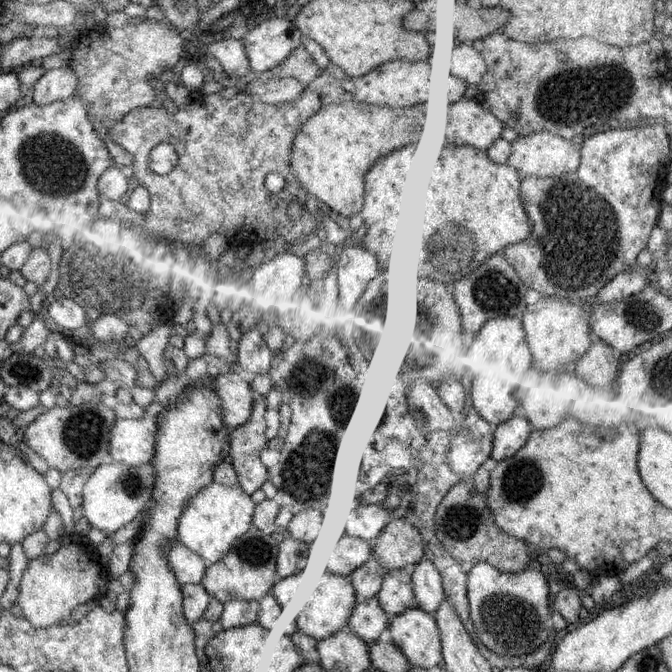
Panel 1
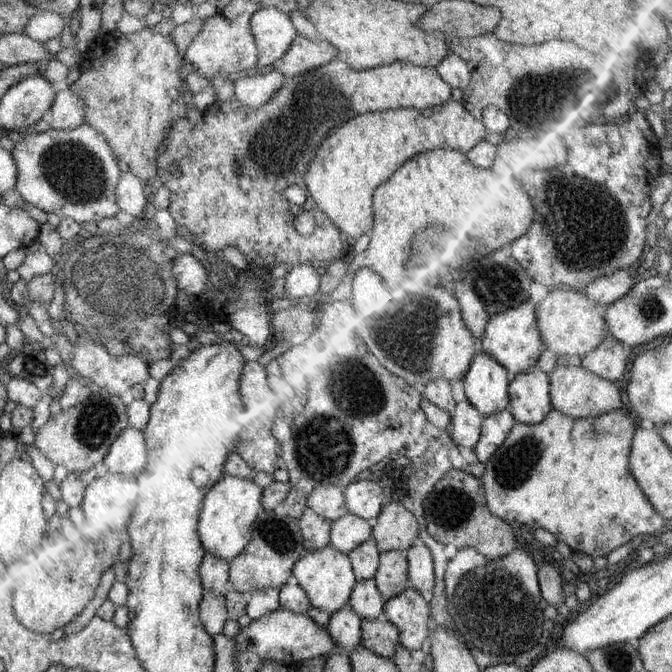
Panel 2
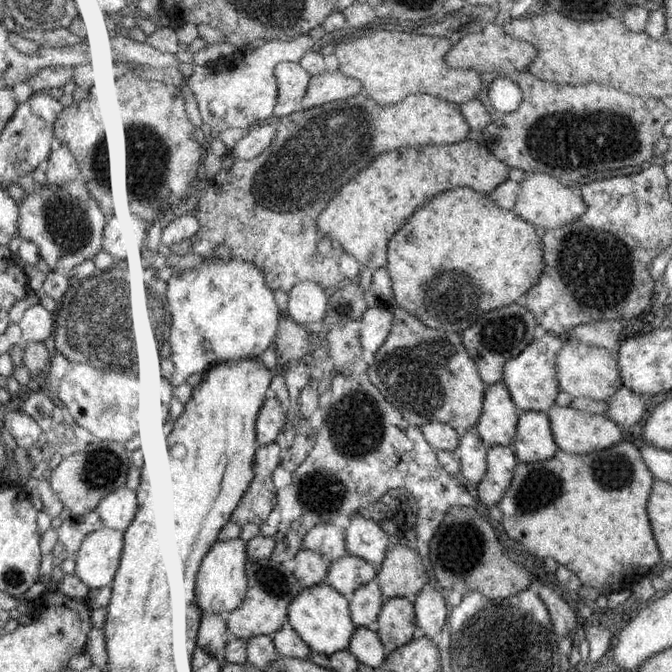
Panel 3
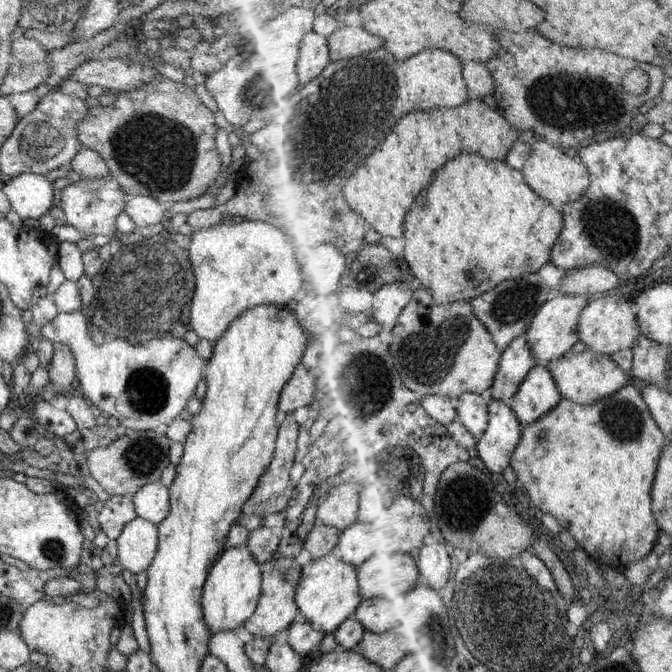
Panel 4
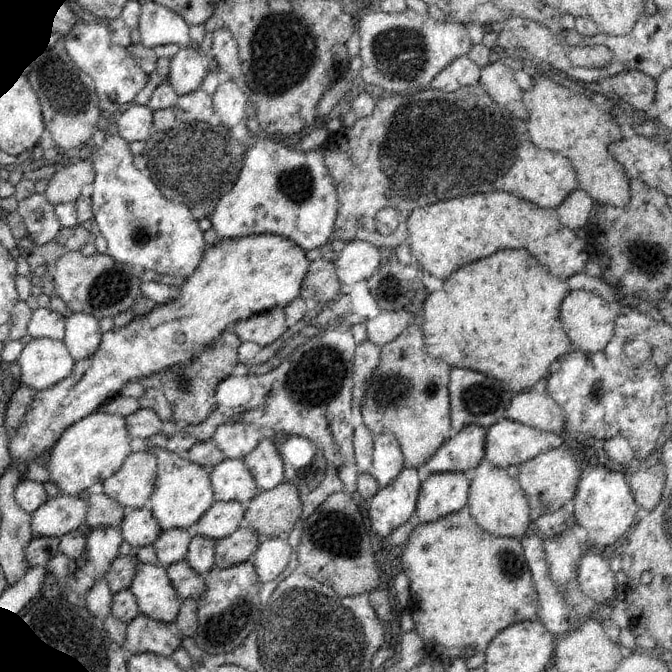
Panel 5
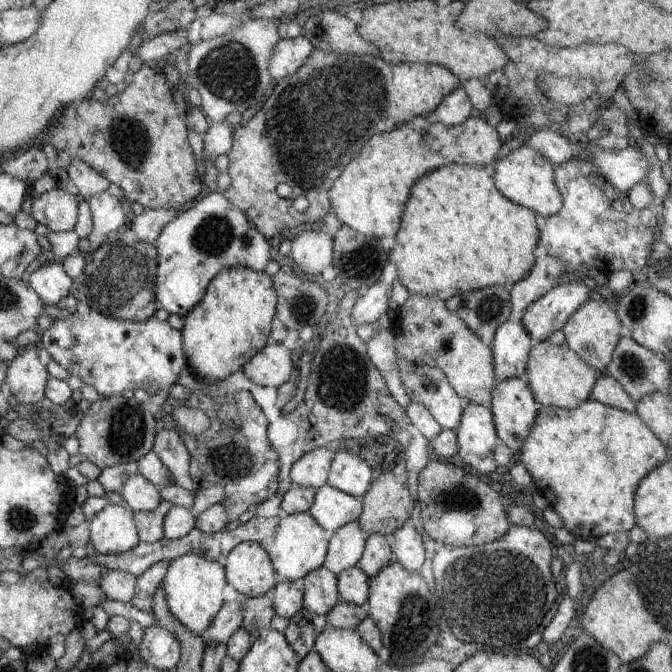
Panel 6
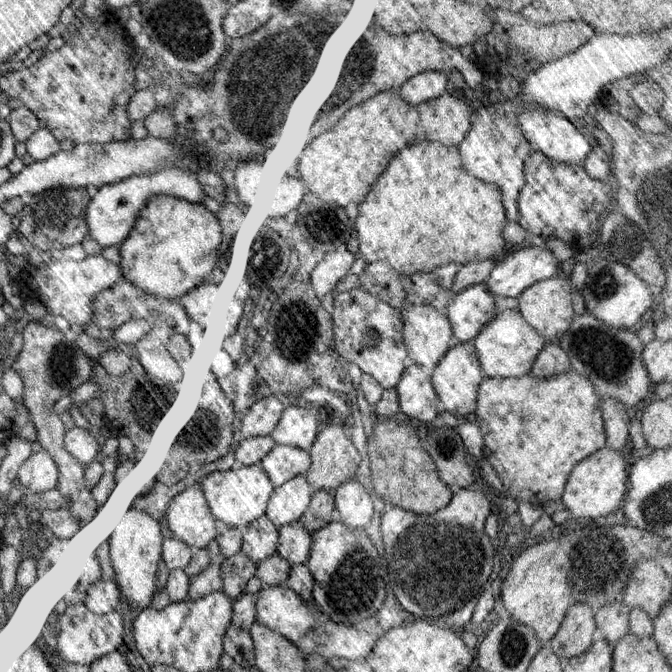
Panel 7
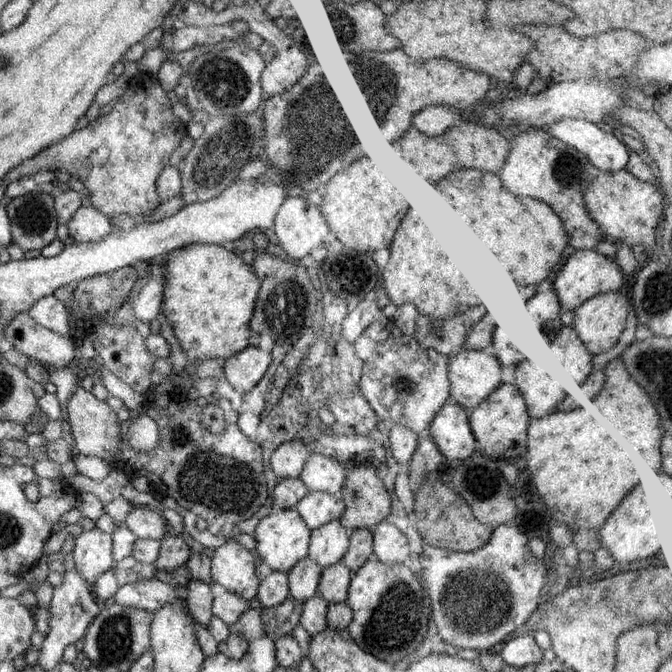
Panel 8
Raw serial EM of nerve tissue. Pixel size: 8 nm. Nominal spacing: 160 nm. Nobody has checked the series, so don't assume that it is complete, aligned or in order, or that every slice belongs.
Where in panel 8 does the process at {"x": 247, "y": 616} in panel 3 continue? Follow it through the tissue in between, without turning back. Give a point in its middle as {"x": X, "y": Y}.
{"x": 233, "y": 565}

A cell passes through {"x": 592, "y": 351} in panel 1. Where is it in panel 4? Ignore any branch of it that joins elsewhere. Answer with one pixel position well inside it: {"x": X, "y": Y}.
{"x": 651, "y": 363}

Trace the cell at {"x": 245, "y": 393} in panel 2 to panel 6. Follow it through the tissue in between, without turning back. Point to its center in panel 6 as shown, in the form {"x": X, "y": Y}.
{"x": 272, "y": 365}

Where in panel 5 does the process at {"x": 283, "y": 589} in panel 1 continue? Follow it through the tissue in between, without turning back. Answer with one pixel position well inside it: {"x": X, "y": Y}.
{"x": 182, "y": 493}

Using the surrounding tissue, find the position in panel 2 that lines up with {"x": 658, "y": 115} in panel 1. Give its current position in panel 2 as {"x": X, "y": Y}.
{"x": 646, "y": 111}

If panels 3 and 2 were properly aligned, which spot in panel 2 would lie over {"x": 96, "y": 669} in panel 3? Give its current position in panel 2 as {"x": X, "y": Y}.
{"x": 114, "y": 625}

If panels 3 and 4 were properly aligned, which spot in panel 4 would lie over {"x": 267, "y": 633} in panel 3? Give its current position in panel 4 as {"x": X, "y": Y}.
{"x": 279, "y": 632}

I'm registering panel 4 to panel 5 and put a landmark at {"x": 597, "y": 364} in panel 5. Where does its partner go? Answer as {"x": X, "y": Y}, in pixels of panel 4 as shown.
{"x": 592, "y": 209}

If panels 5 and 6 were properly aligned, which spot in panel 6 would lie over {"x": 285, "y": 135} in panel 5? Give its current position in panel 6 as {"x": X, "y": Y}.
{"x": 179, "y": 200}

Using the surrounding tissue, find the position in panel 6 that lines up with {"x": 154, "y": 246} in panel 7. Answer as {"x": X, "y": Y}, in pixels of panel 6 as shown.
{"x": 213, "y": 307}

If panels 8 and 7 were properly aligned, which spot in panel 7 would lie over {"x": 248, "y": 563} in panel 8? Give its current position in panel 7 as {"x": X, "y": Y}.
{"x": 208, "y": 509}

